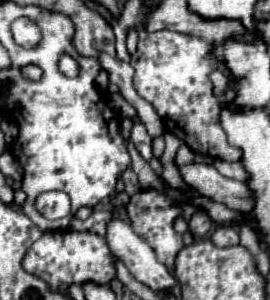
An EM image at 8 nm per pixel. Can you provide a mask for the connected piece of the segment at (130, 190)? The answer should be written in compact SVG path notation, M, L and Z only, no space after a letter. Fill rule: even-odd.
M126 169L124 175L122 175L122 179L124 179L124 191L126 191L128 195L134 195L136 191L140 191L138 177L136 177L136 173L134 173L132 169Z

